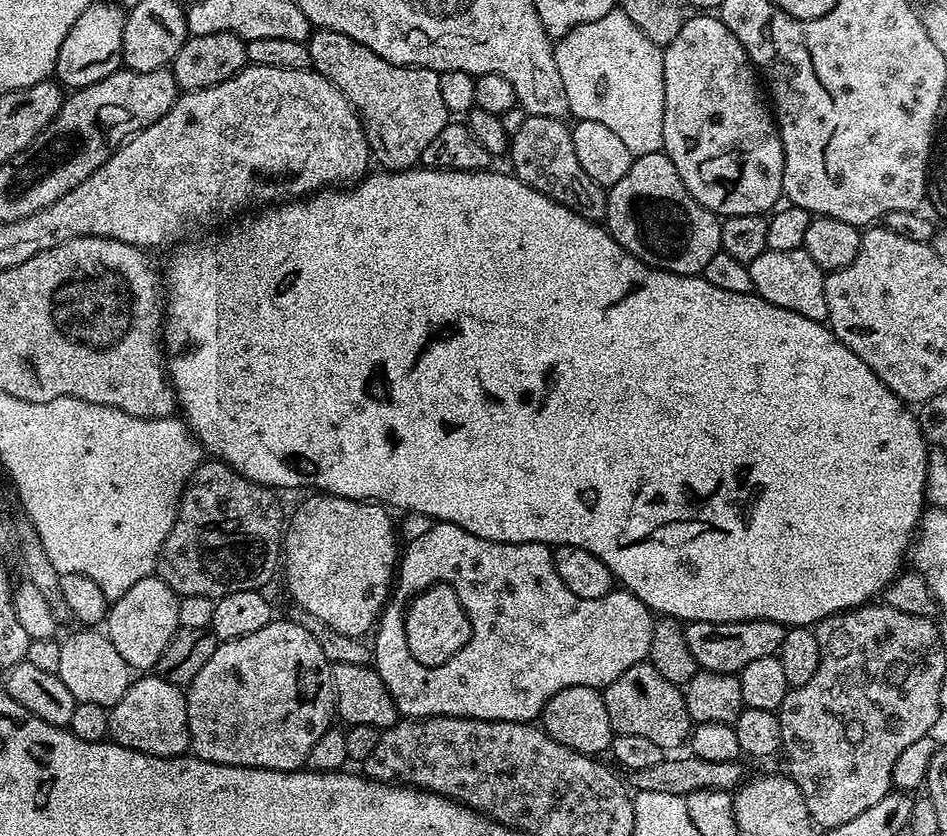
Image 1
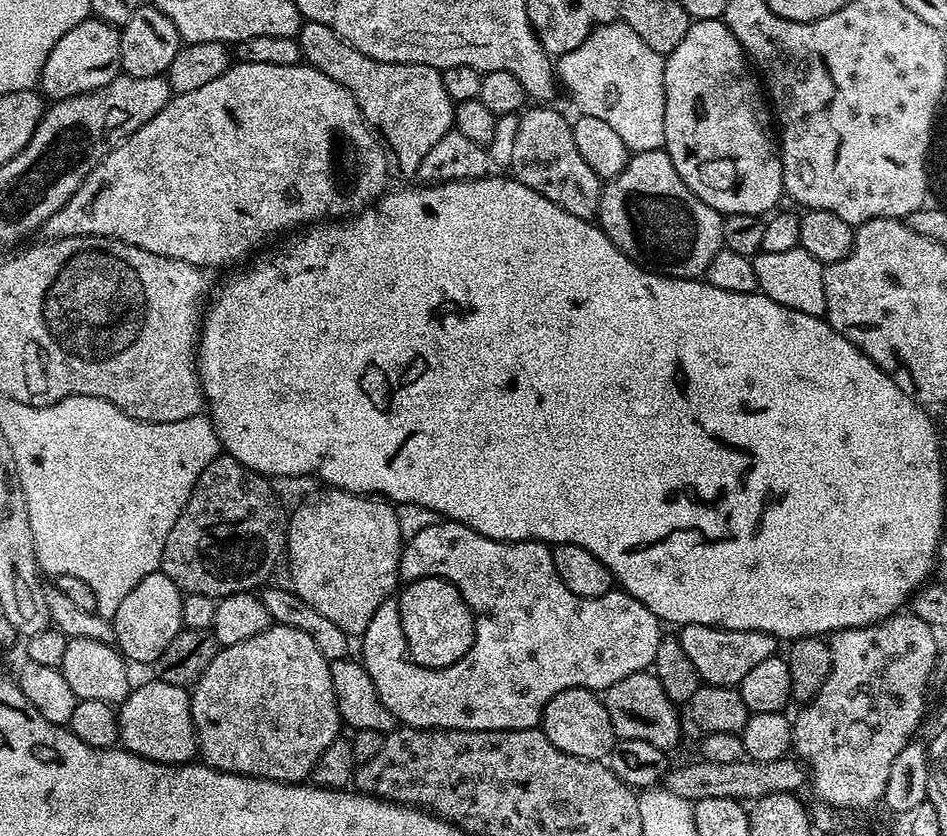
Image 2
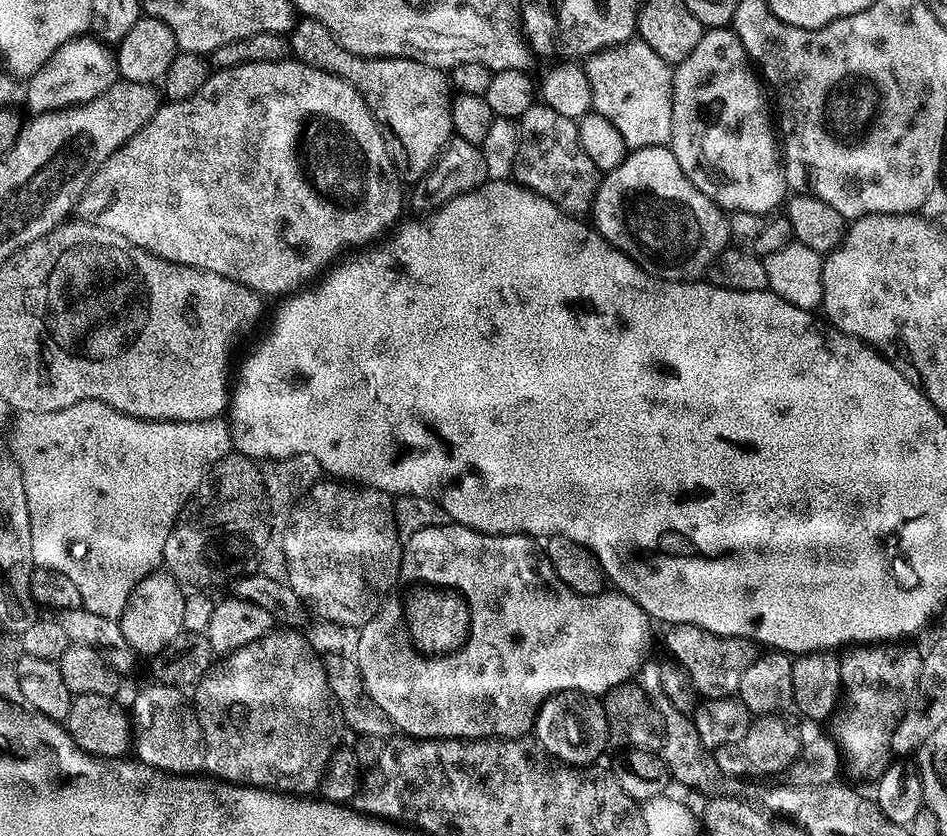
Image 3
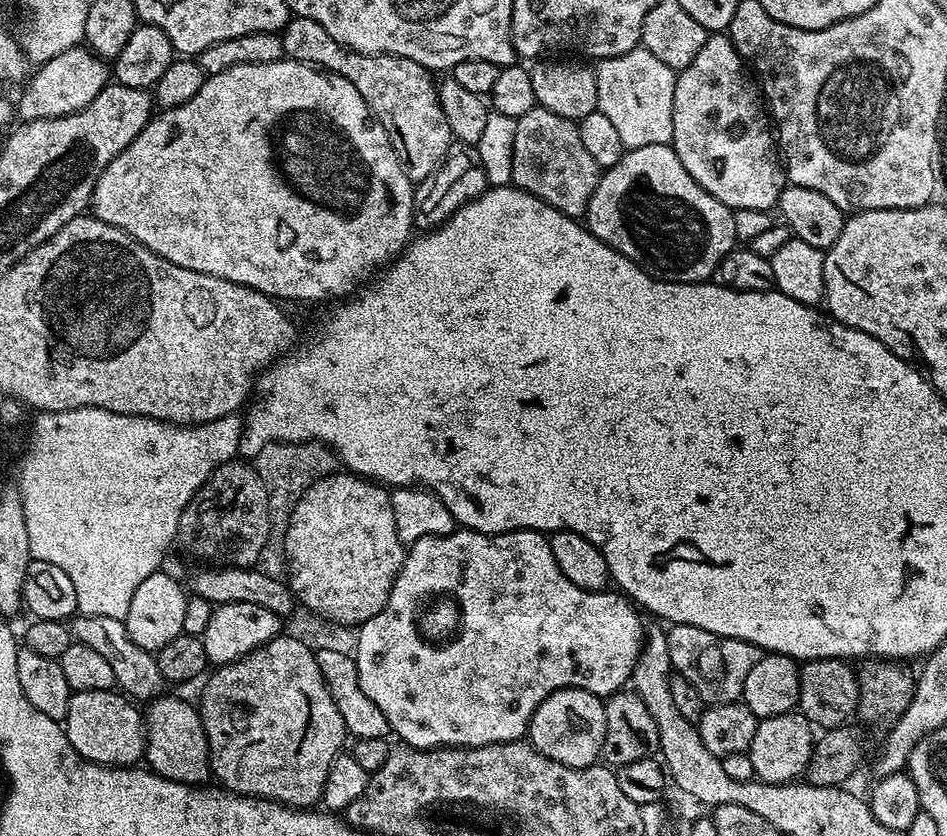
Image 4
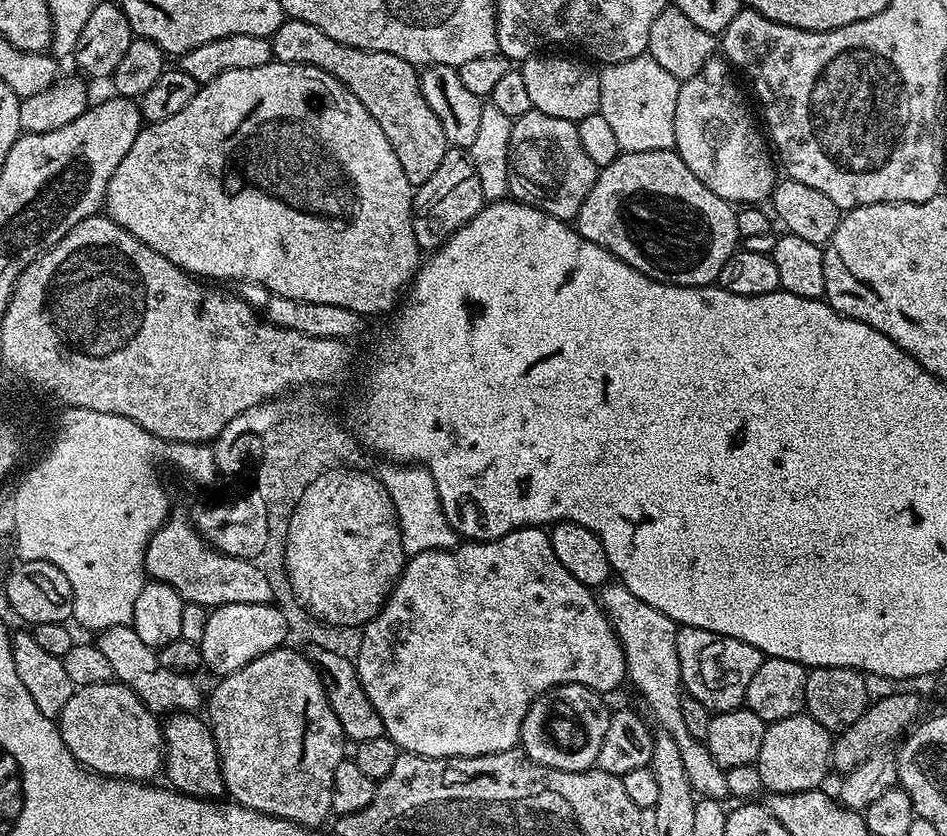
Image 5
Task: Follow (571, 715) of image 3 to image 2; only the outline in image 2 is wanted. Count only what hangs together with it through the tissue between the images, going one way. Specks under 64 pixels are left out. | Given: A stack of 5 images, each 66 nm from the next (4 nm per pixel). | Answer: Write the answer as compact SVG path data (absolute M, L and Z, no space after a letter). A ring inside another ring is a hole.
M571 688L562 690L544 707L542 731L558 750L583 760L603 761L615 746L617 736L610 726L610 714L606 714L603 699L593 689Z

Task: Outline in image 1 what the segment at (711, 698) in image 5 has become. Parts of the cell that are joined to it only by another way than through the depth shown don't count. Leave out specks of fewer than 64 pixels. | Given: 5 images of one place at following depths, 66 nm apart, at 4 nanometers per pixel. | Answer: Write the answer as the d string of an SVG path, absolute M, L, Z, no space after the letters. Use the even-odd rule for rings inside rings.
M693 620L684 624L686 646L694 654L697 665L706 672L730 672L738 674L757 658L766 658L779 653L785 625L769 620L747 620L746 622L698 622Z

